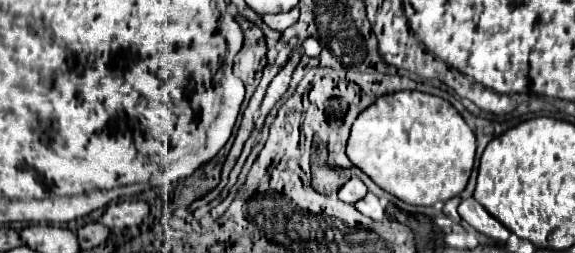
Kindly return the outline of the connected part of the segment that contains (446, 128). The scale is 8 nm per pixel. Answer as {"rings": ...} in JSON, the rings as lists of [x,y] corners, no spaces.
{"rings":[[[401,91],[379,97],[355,119],[347,155],[383,191],[411,205],[433,205],[465,189],[475,161],[475,135],[449,101]]]}

